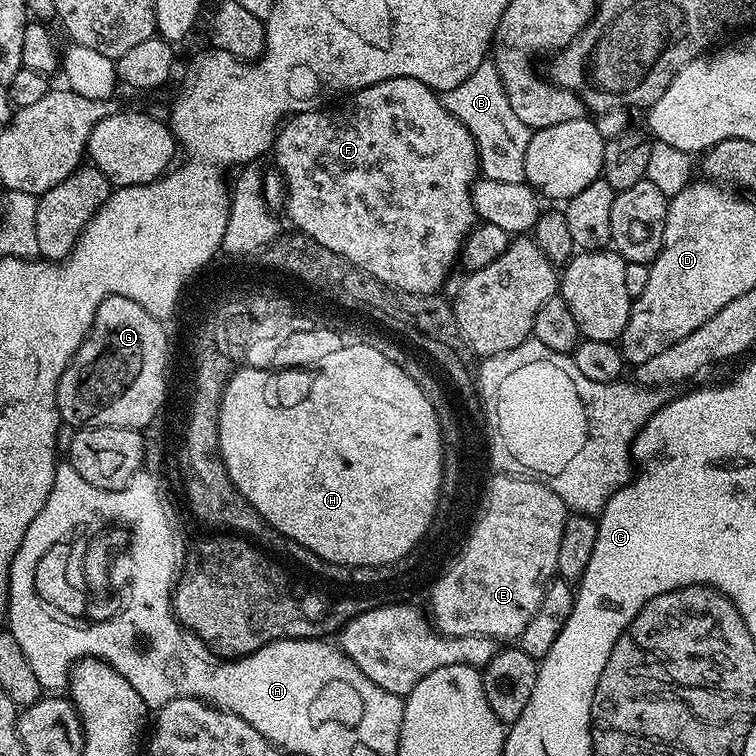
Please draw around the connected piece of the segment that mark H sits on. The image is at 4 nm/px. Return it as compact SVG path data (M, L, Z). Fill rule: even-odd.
M354 346L348 348L348 352L330 354L328 360L323 360L321 368L314 366L312 370L284 368L272 371L269 368L237 367L231 373L221 395L217 414L217 444L226 474L267 527L272 532L281 532L285 541L304 546L318 558L330 563L354 567L393 565L427 537L437 519L436 508L440 502L443 452L440 451L440 440L436 440L436 420L432 420L432 408L428 408L430 399L424 400L424 394L416 392L417 385L412 384L412 380L408 380L408 376L404 376L400 368L392 368L392 364L389 360L384 360L380 352L372 352L372 348L367 346Z

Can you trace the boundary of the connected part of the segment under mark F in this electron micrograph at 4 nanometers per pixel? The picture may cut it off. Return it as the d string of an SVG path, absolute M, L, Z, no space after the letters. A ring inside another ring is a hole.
M390 78L386 82L360 88L347 98L331 106L317 108L315 112L297 112L277 131L275 152L276 168L284 175L284 188L288 191L288 216L292 219L291 227L295 231L312 237L328 250L334 250L334 254L346 258L364 275L373 276L389 288L424 296L441 291L439 288L443 286L448 271L457 267L466 238L478 223L472 201L472 185L478 179L480 158L476 154L476 143L470 130L466 130L466 126L458 118L454 118L450 110L446 110L443 99L430 86L418 82L418 78Z

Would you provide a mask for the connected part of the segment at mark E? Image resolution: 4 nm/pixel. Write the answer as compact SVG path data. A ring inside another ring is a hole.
M524 474L493 476L484 492L484 513L480 521L473 526L460 557L441 574L440 581L432 588L431 615L435 627L445 636L491 636L497 642L512 642L526 630L526 622L534 618L544 591L557 575L558 545L562 543L562 530L570 512L562 498L539 479Z

